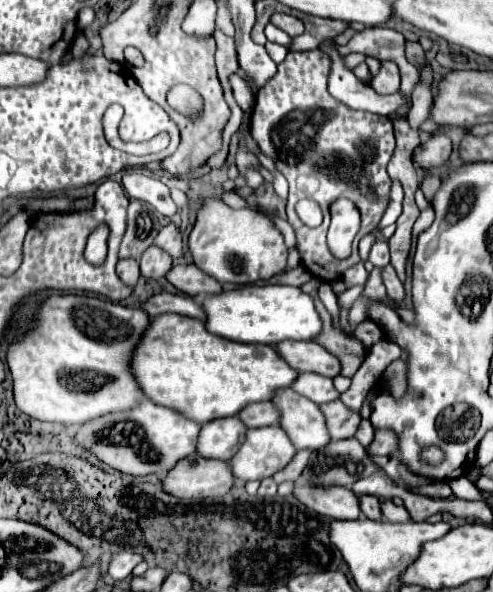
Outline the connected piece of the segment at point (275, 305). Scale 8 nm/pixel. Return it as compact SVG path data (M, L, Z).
M244 286L218 296L206 296L202 302L206 310L206 328L222 338L242 344L278 344L282 340L314 340L322 332L322 318L316 310L312 294L304 294L296 286Z

